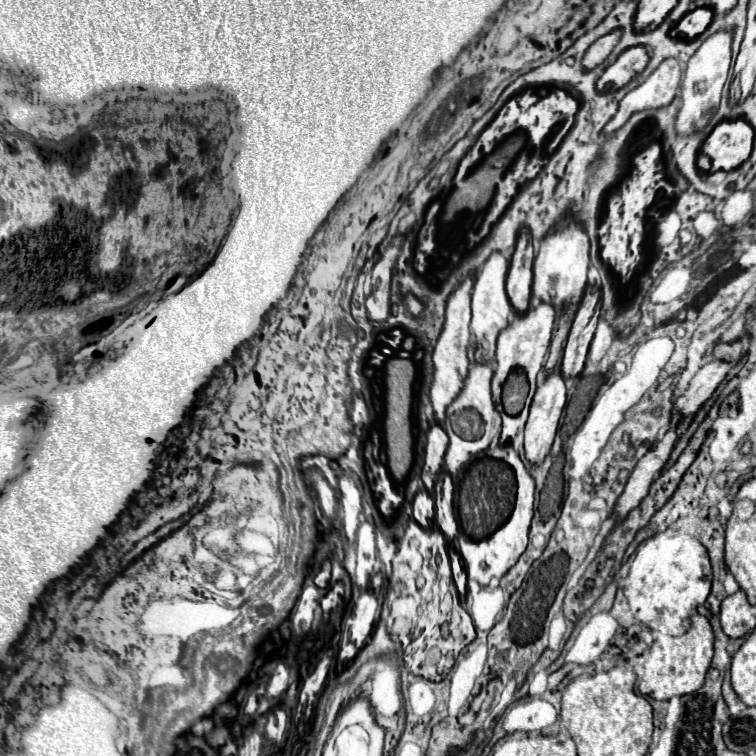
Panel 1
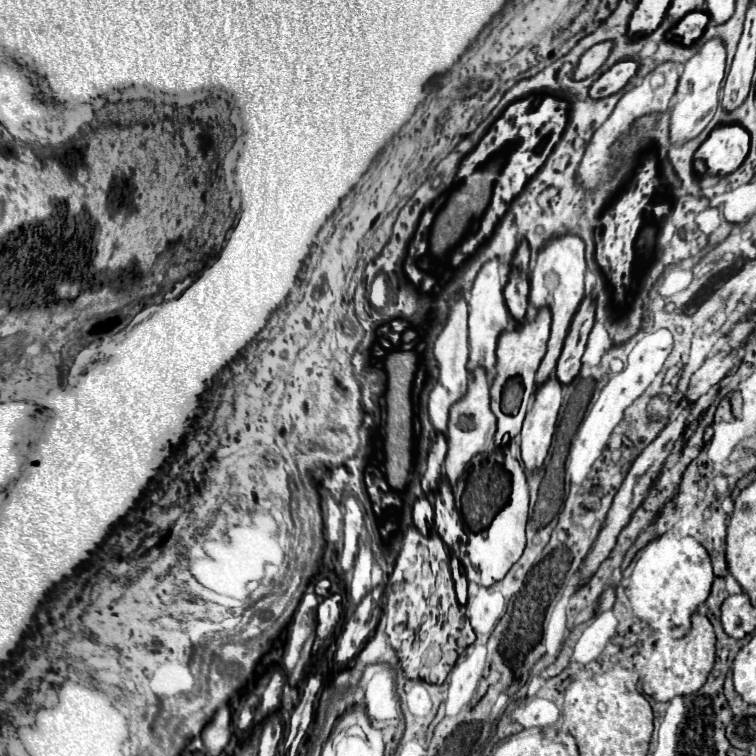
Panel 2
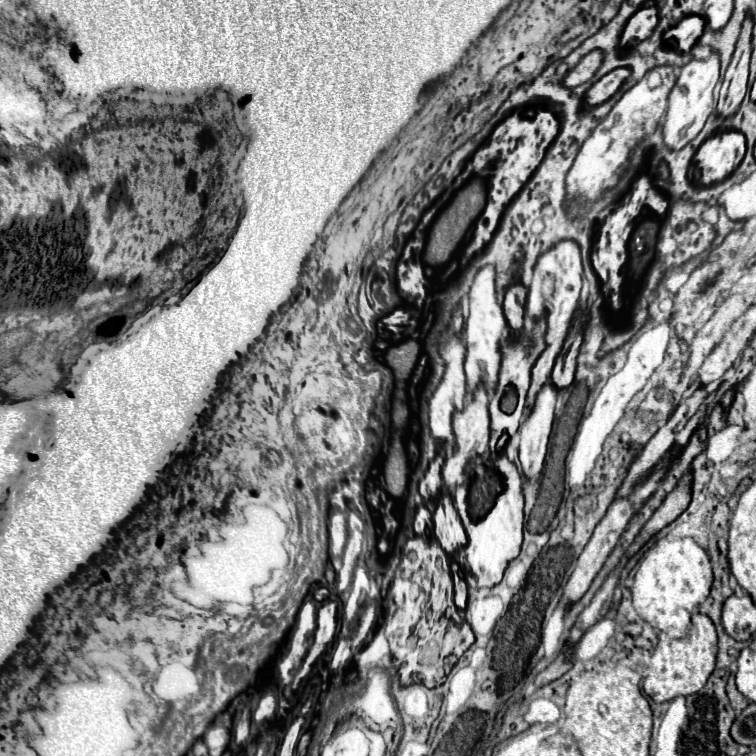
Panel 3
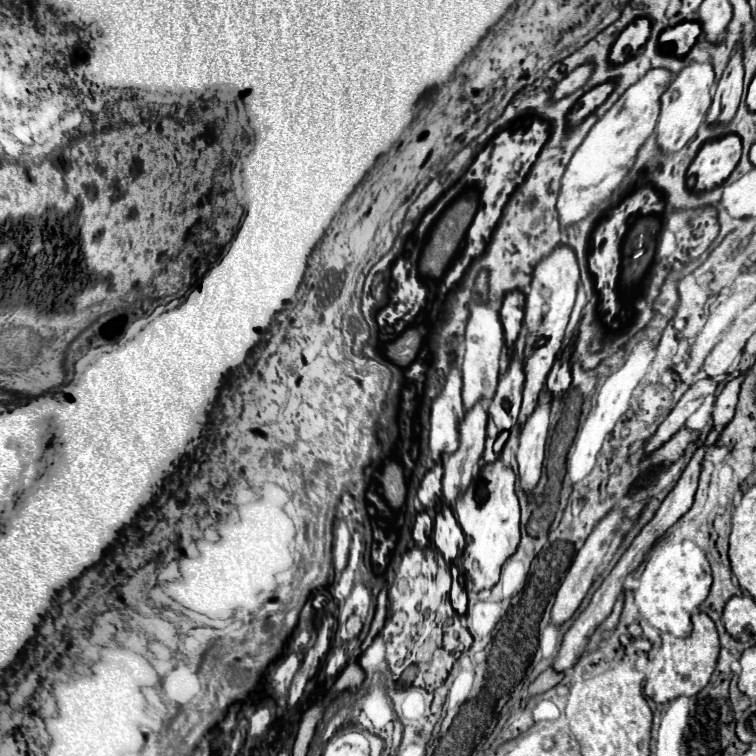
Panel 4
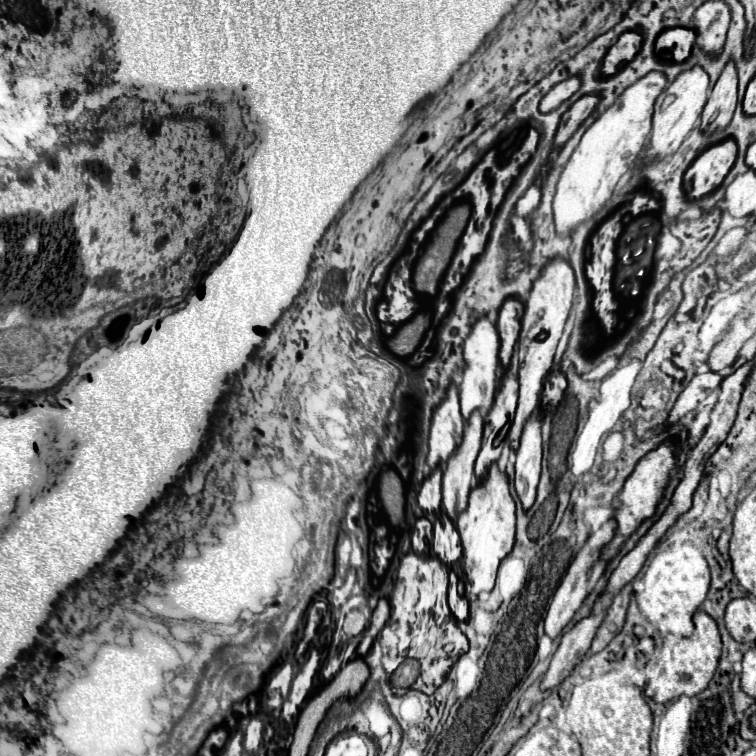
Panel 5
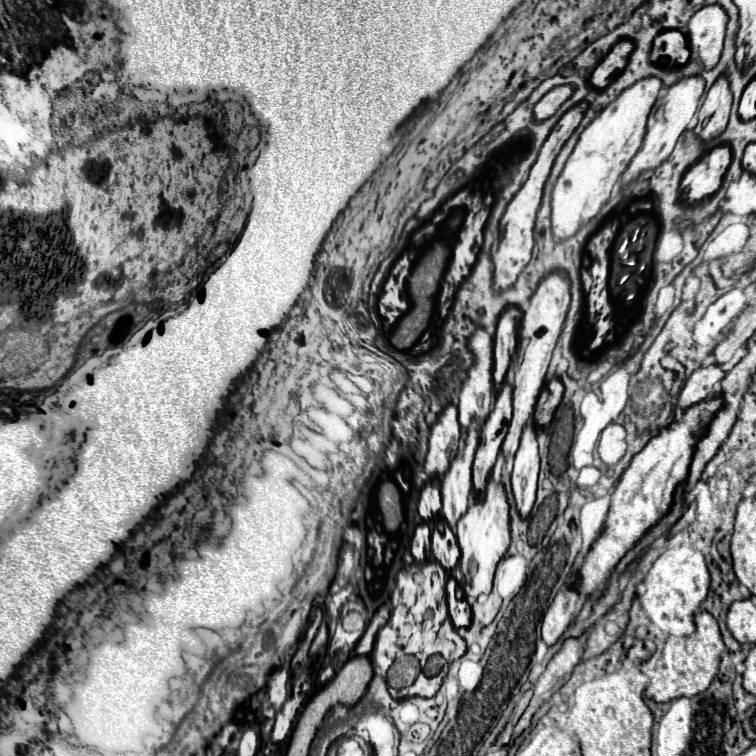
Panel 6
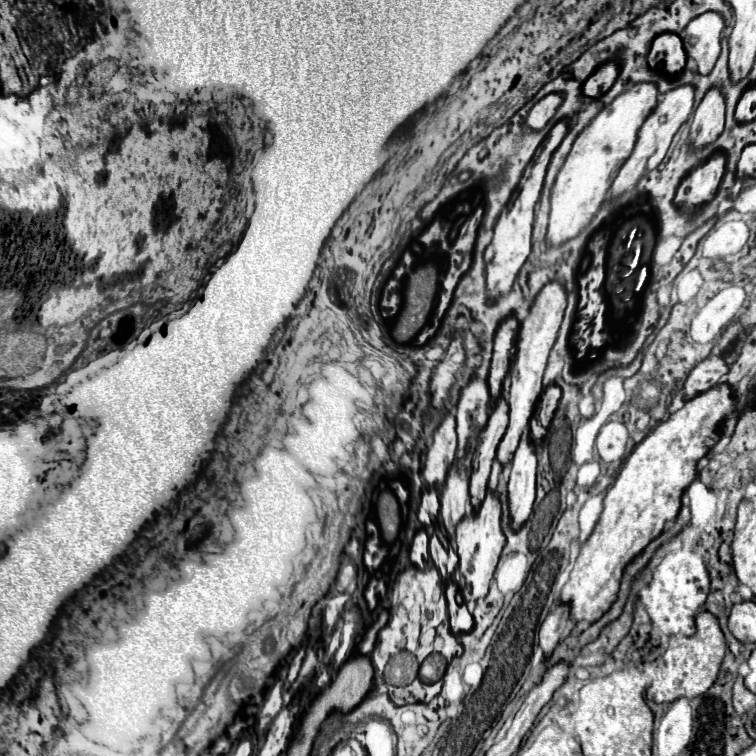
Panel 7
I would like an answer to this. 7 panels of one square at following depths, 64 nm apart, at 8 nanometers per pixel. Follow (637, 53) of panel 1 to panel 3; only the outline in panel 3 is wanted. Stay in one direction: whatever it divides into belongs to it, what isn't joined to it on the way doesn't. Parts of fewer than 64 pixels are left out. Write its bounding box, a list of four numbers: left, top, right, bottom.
[584,68,628,108]

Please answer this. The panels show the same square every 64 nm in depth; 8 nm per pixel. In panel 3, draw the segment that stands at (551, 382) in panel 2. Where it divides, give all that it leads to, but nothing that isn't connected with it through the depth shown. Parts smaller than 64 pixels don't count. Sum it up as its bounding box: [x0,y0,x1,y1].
[520,382,556,480]

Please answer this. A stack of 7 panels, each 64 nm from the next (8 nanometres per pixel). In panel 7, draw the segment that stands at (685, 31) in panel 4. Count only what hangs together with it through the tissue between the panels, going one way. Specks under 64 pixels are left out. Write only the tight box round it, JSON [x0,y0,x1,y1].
[648,34,686,76]

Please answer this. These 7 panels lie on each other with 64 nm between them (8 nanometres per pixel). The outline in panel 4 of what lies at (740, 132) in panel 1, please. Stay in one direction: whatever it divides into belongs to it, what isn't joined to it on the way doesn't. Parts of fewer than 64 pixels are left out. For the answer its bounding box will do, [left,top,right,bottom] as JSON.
[688,134,742,192]

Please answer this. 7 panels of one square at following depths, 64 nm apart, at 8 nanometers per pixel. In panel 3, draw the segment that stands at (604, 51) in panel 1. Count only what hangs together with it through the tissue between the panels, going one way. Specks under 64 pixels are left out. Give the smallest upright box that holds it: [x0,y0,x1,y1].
[562,50,602,88]

